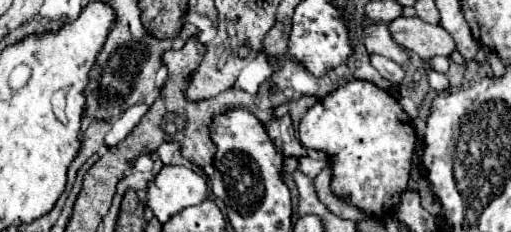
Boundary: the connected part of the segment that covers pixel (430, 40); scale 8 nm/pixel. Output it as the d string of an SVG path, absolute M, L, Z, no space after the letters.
M398 17L389 25L389 32L397 44L405 45L423 57L449 55L455 49L455 43L445 29L418 17Z

